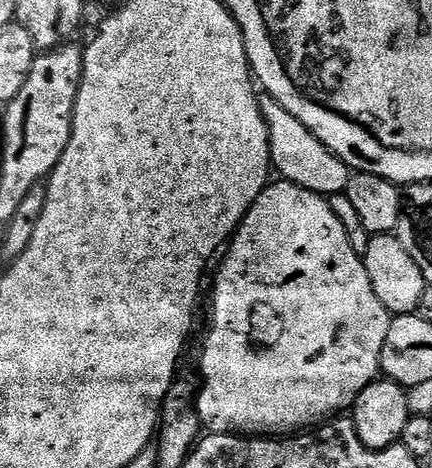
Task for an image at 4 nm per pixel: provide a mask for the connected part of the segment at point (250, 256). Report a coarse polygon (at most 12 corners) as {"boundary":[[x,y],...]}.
{"boundary":[[279,179],[214,280],[198,416],[286,438],[392,314],[327,197]]}

